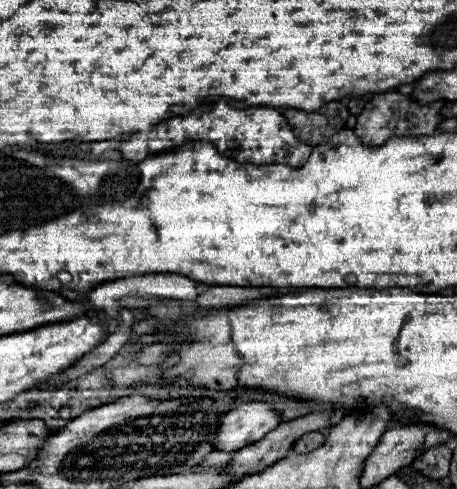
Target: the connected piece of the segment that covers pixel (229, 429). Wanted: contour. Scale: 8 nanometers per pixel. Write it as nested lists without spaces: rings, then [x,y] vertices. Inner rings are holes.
[[[247,402],[227,412],[221,418],[221,428],[213,436],[213,448],[221,452],[235,452],[247,444],[261,440],[267,432],[279,426],[279,416],[265,402]]]

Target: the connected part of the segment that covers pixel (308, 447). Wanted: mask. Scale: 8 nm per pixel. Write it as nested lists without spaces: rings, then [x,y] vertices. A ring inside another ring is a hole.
[[[309,432],[301,440],[295,442],[293,450],[299,452],[299,454],[305,454],[305,452],[311,452],[313,448],[319,448],[323,442],[325,442],[325,434],[323,432]]]

